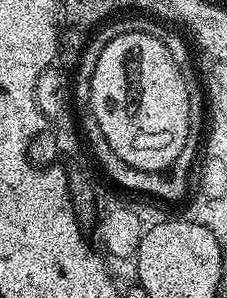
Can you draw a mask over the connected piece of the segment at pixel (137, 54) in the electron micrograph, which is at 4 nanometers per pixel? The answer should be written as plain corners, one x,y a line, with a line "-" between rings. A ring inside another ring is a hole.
127,31
109,40
98,57
93,71
89,114
97,120
101,136
109,140
109,148
145,172
162,172
177,160
177,152
185,148
185,136
191,131
191,92
184,78
184,71
175,63
175,55
165,48
162,38
141,31

